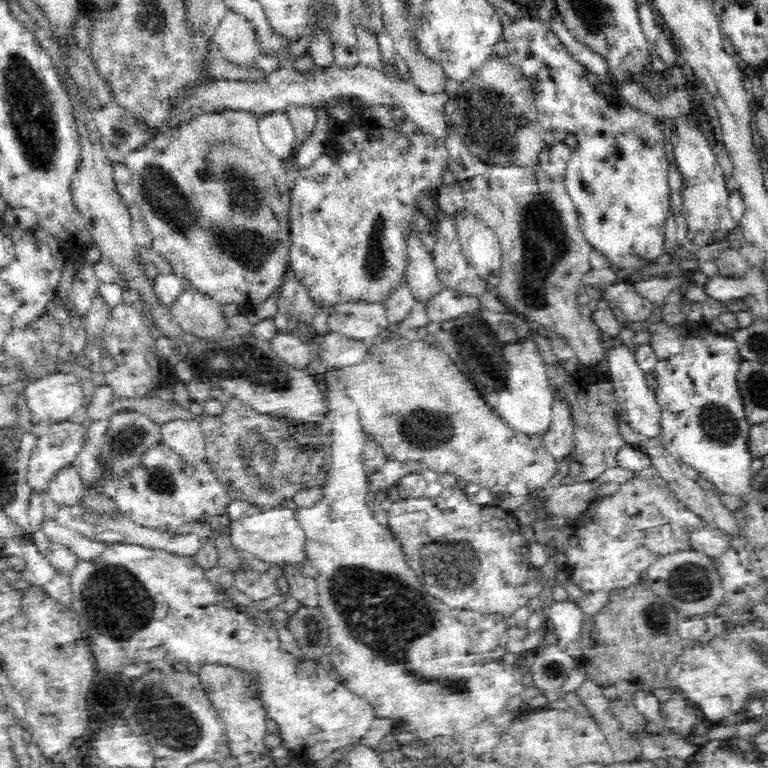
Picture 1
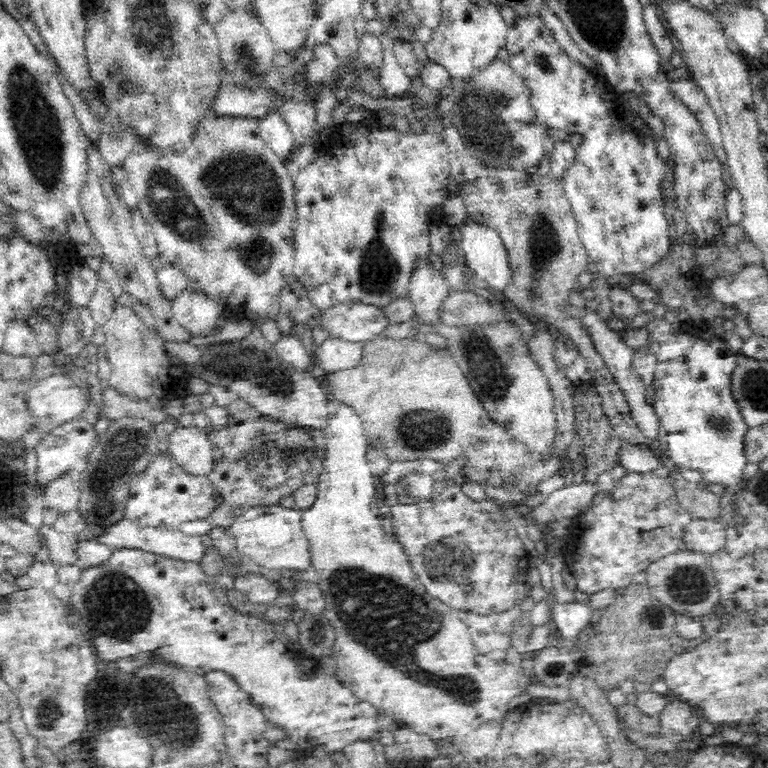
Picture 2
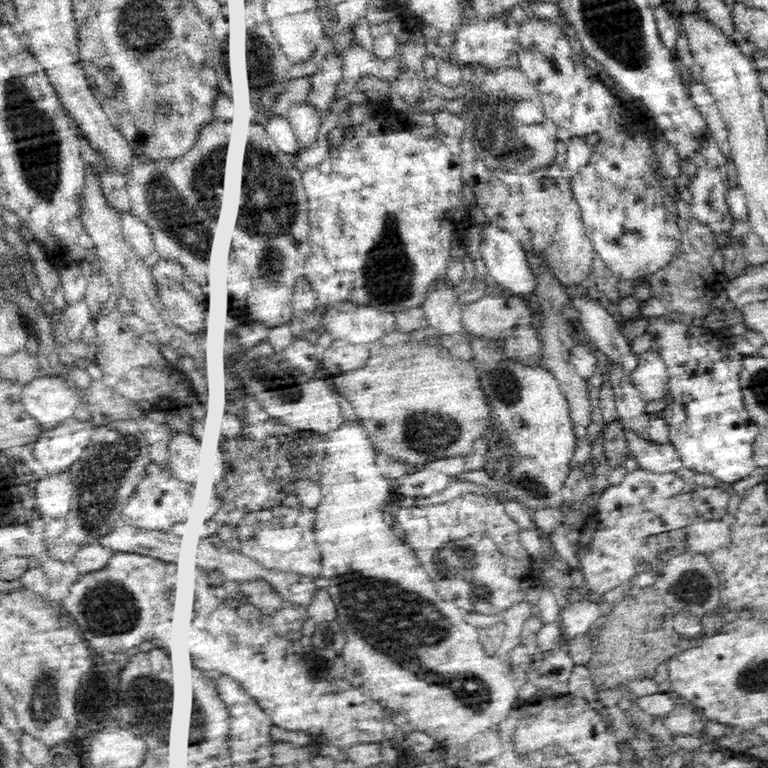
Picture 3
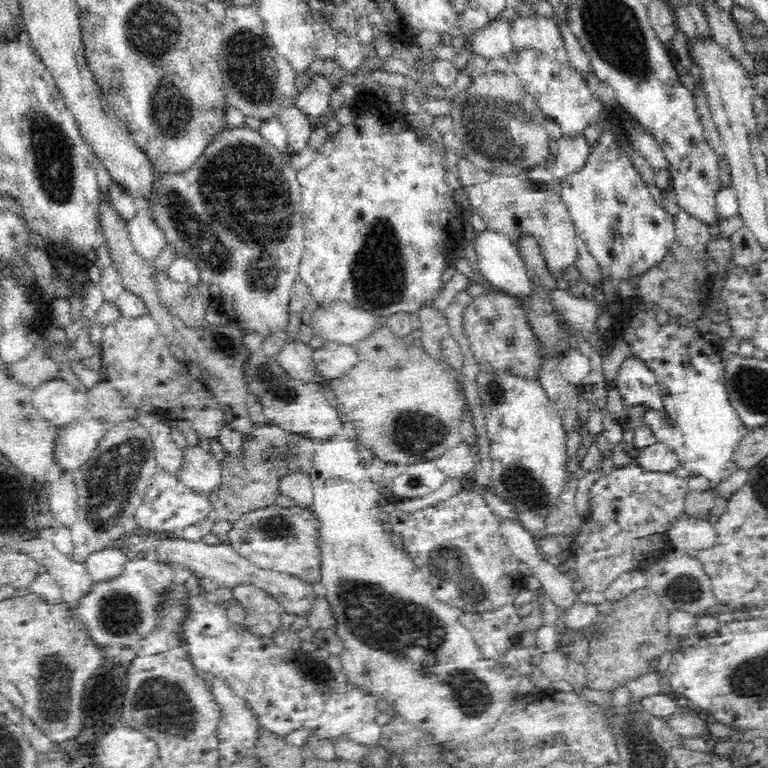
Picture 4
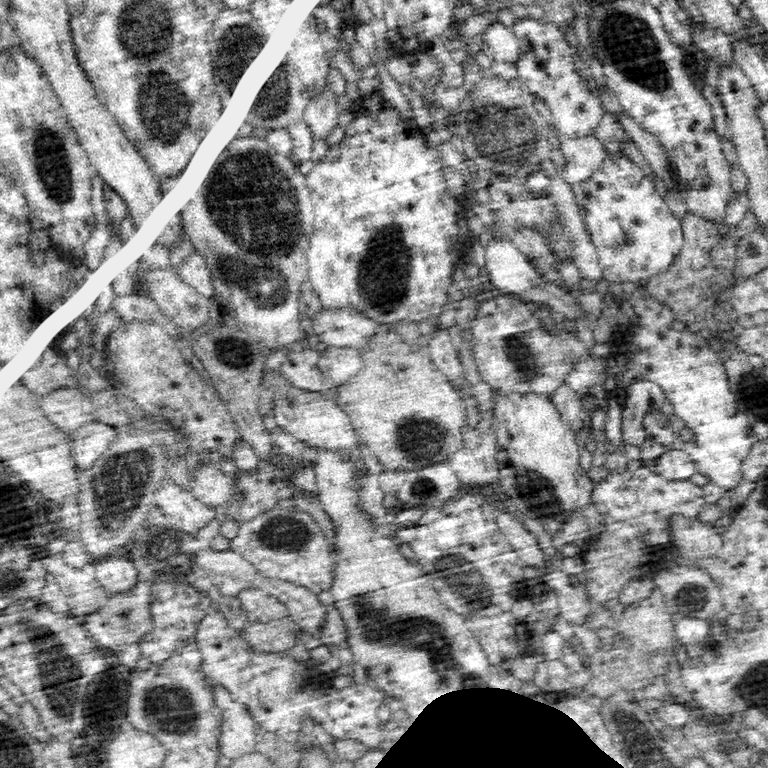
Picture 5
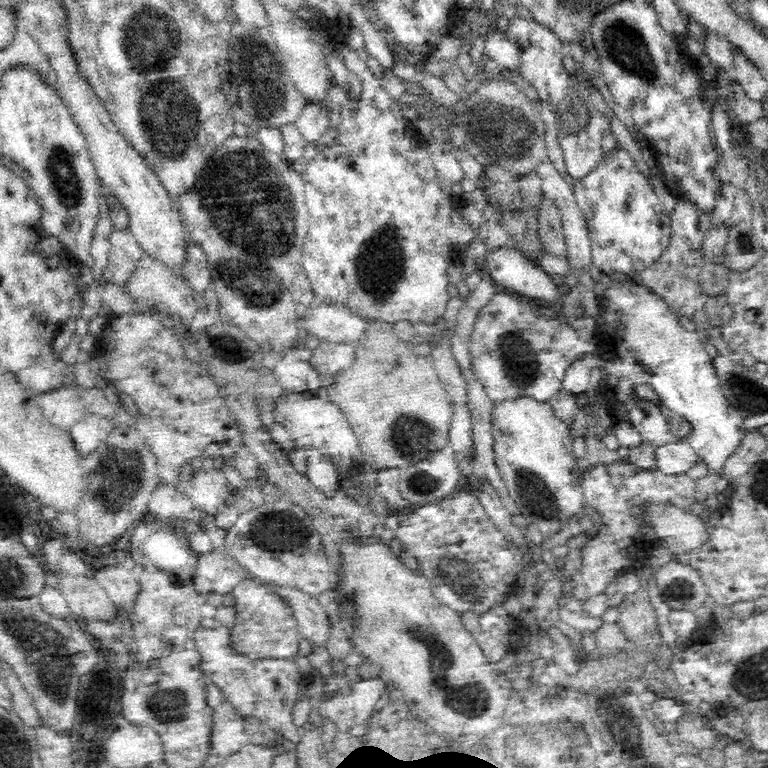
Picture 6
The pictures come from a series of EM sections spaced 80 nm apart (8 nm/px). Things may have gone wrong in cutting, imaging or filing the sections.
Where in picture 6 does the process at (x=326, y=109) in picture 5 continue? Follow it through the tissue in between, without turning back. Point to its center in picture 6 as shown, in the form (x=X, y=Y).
(x=315, y=121)

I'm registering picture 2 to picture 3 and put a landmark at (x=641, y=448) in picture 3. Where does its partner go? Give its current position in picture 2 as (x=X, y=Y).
(x=628, y=447)

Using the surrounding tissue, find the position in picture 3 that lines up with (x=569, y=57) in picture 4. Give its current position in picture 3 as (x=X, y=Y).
(x=578, y=58)

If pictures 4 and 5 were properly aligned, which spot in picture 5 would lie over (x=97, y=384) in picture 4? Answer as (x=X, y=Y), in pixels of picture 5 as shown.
(x=104, y=389)

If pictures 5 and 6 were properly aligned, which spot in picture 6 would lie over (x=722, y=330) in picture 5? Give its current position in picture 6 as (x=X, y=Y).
(x=714, y=324)

